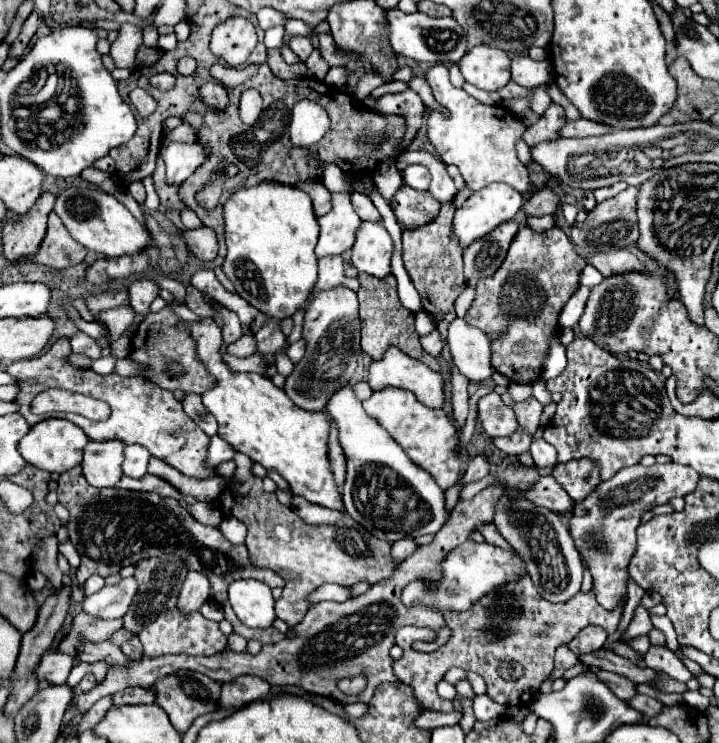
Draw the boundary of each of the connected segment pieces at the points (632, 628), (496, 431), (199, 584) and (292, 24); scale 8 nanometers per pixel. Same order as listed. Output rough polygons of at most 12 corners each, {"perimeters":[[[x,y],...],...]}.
{"perimeters":[[[639,606],[621,641],[647,634],[651,624],[649,612]],[[495,392],[479,400],[479,422],[491,438],[519,428]],[[189,572],[177,606],[199,610],[209,598],[207,576]],[[289,20],[285,24],[283,44],[289,38],[299,36],[301,32],[313,32],[309,26],[297,20]]]}

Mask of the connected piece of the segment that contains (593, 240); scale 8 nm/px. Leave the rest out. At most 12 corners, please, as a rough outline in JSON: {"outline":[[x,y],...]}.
{"outline":[[629,186],[571,228],[579,252],[613,252],[639,238]]}

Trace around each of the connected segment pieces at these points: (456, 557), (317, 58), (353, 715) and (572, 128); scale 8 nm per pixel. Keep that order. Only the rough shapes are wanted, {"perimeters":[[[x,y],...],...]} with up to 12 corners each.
{"perimeters":[[[473,540],[443,562],[435,586],[411,582],[403,602],[441,612],[517,582],[517,554]],[[319,50],[307,60],[307,76],[323,80],[329,64]],[[353,703],[343,706],[351,719],[367,714],[368,705]],[[589,120],[565,122],[559,134],[569,138],[601,136],[609,126]]]}

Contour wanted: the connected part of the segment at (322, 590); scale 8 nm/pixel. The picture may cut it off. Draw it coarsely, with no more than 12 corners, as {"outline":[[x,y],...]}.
{"outline":[[323,584],[309,594],[309,606],[323,600],[343,602],[349,598],[349,588]]}

